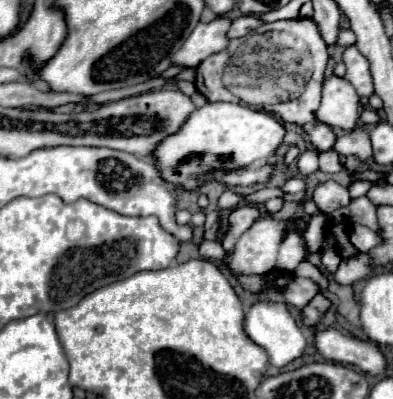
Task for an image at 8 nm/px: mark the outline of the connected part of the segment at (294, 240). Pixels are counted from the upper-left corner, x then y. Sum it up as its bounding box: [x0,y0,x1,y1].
[274,232,306,274]

